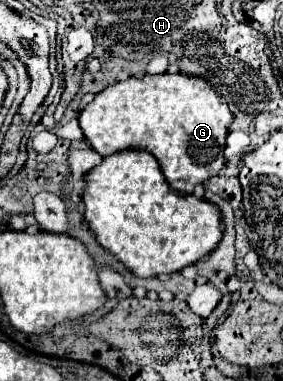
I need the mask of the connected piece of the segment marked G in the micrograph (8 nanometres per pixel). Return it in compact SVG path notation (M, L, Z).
M183 73L119 81L97 93L79 115L85 139L101 157L121 149L149 151L159 161L169 187L187 195L193 193L197 183L219 175L223 169L223 149L231 121L233 115L225 99L205 79Z

